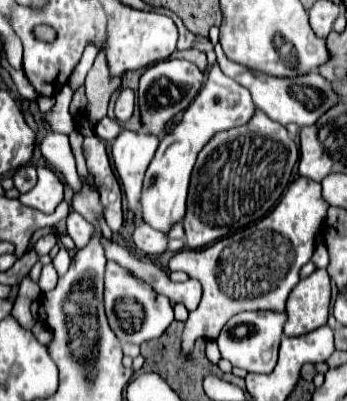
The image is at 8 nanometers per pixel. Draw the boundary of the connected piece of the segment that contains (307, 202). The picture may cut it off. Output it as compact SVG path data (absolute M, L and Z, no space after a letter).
M307 177L295 179L279 205L257 225L227 235L205 249L183 249L169 261L171 271L185 271L203 285L201 305L189 313L183 331L183 355L189 355L195 339L215 339L225 323L241 311L285 311L285 301L299 281L301 267L311 261L315 235L329 211L321 183Z

